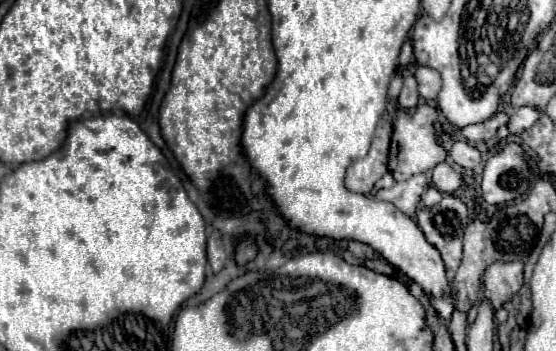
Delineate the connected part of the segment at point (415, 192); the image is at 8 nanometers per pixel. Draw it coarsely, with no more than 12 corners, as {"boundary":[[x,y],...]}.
{"boundary":[[426,175],[376,193],[378,201],[394,203],[412,217],[428,187]]}

